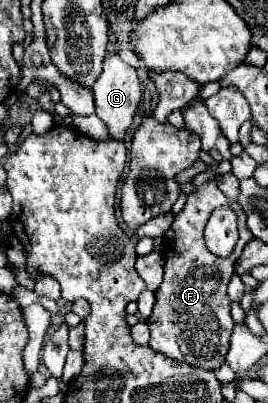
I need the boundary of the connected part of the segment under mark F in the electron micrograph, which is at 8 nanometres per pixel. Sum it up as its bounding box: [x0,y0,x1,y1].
[148,181,252,371]

